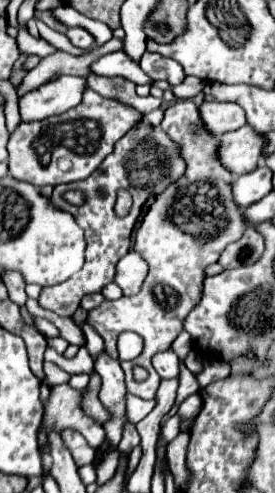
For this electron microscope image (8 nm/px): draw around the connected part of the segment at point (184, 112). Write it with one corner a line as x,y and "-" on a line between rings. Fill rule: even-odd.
177,100
165,110
161,128
167,130
169,138
179,146
179,156
185,160
187,170
179,180
155,196
137,228
133,250
147,262
149,274
137,296
105,300
87,312
87,324
93,326
95,332
105,340
105,350
113,358
119,358
117,336
123,330
133,330
143,336
143,354
131,362
121,362
121,368
125,372
127,392
145,400
155,396
155,390
161,382
159,374
151,366
151,356
167,350
183,330
183,318
201,298
205,266
217,262
223,246
239,240
247,228
243,226
241,208
231,202
231,182
235,176
227,174
223,166
217,166
219,162
215,162
213,156
217,138
211,138
203,130
197,104
193,100
-
133,366
143,366
149,372
149,378
137,382
131,374

